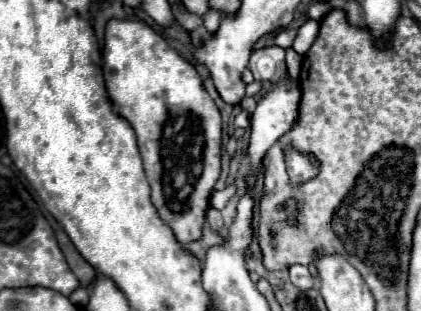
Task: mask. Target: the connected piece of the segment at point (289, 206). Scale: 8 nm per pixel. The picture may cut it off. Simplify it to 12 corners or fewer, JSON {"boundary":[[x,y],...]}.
{"boundary":[[287,198],[281,208],[287,212],[285,224],[297,224],[297,200]]}

